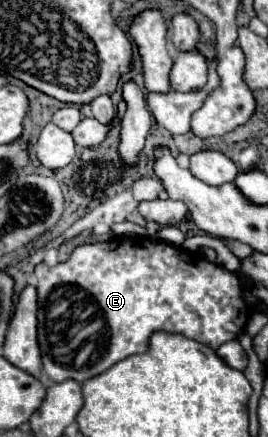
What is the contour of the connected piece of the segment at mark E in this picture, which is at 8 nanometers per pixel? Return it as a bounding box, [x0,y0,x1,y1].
[34,237,248,383]

